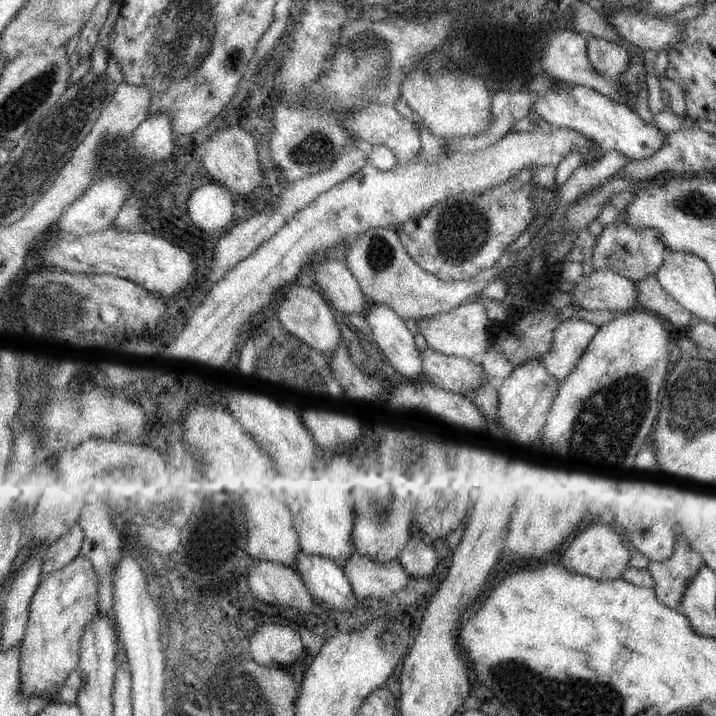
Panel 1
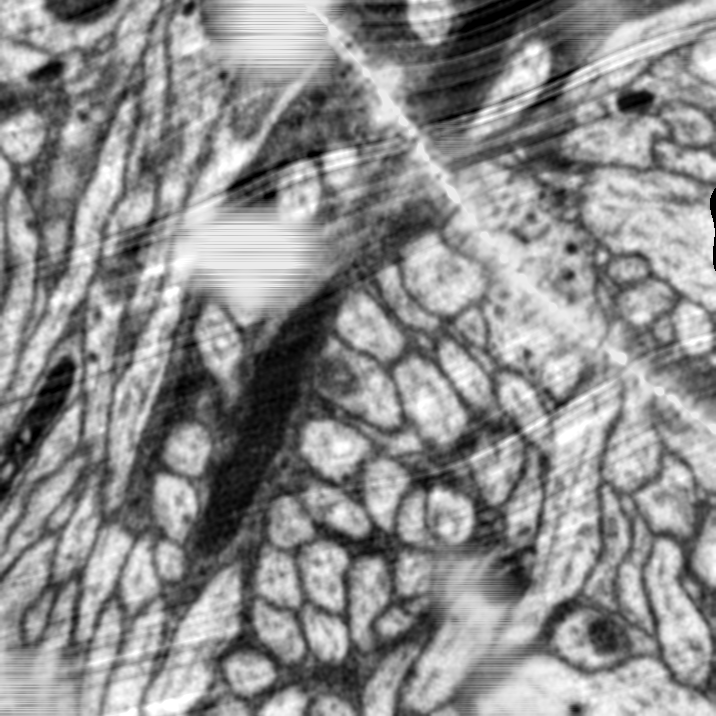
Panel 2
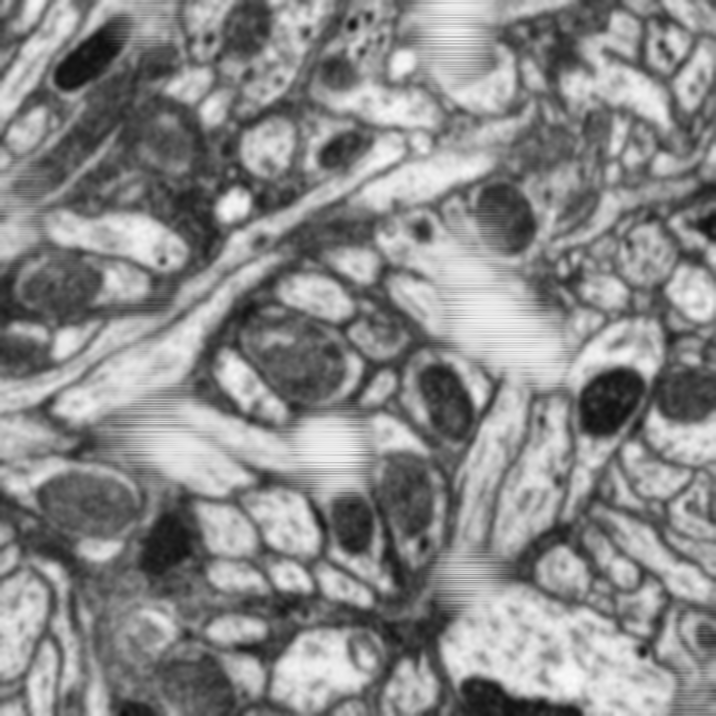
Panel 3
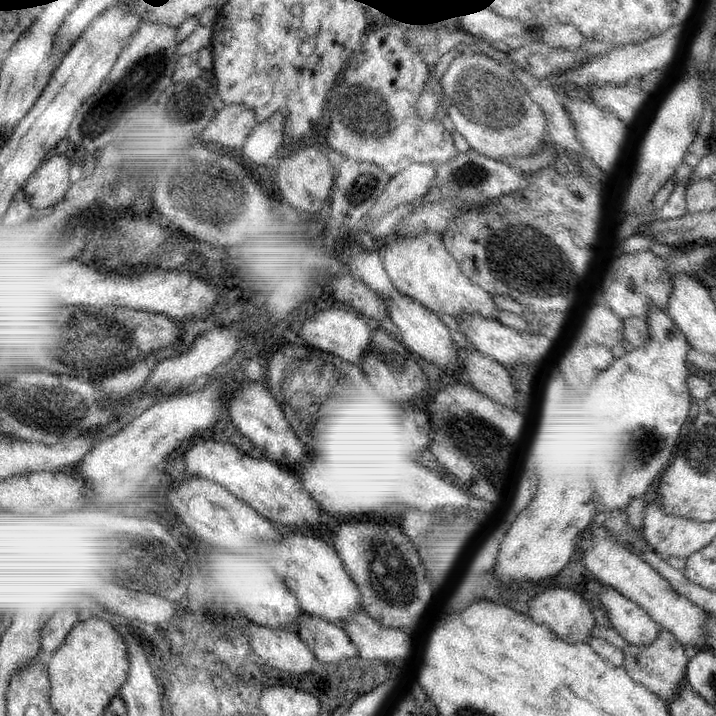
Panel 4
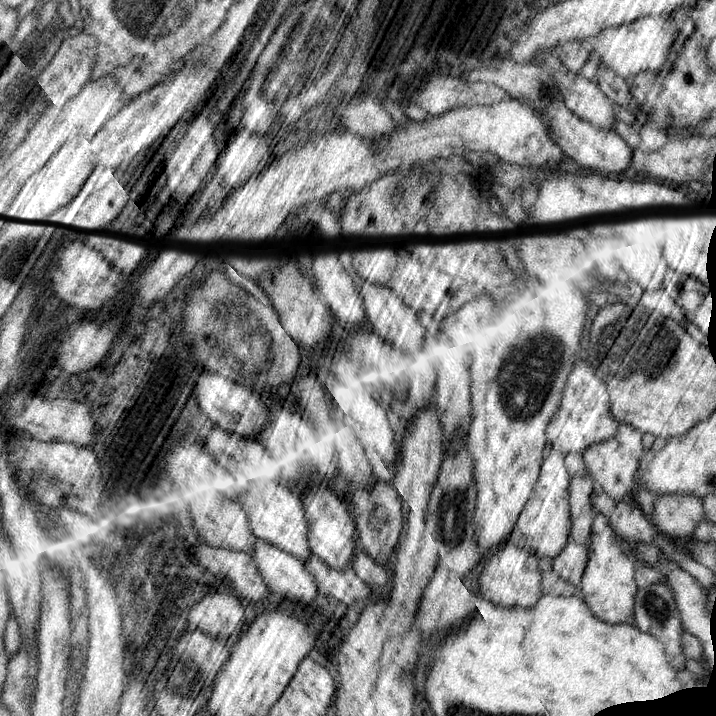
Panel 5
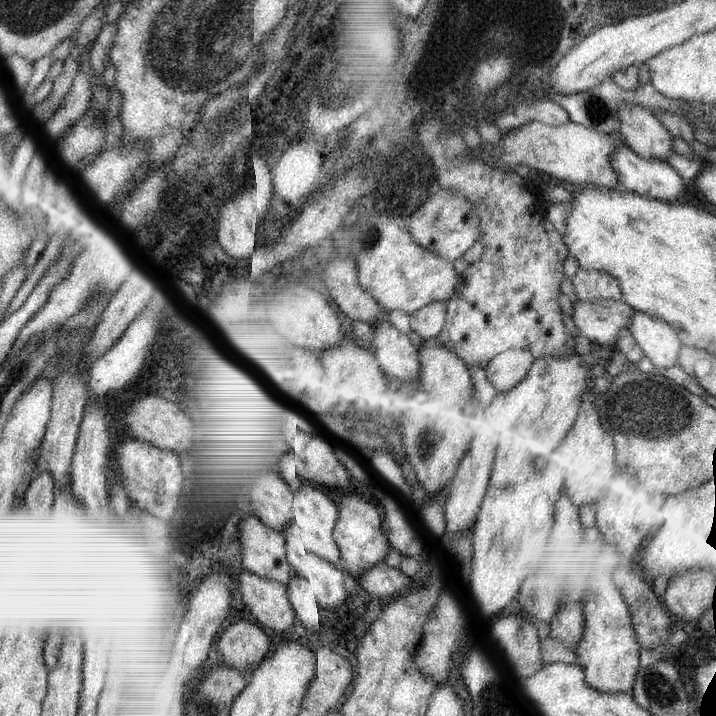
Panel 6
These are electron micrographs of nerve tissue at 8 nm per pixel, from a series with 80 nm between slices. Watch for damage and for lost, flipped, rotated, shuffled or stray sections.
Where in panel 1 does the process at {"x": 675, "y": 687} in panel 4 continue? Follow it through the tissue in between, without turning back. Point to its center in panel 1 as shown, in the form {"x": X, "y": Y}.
{"x": 672, "y": 575}

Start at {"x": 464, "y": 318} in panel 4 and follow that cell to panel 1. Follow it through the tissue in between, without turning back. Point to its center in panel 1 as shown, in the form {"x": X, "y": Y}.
{"x": 461, "y": 332}

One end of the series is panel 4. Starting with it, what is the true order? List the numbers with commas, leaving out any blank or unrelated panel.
4, 3, 1, 5, 6, 2

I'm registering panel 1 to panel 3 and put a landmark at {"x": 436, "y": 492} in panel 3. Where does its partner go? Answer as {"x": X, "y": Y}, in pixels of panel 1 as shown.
{"x": 439, "y": 452}

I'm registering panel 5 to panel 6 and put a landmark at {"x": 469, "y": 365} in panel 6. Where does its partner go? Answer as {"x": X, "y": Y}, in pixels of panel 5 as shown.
{"x": 423, "y": 323}

